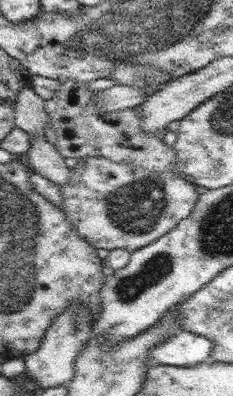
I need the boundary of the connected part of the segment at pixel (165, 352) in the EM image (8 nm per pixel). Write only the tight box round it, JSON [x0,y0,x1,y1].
[150,329,213,367]

